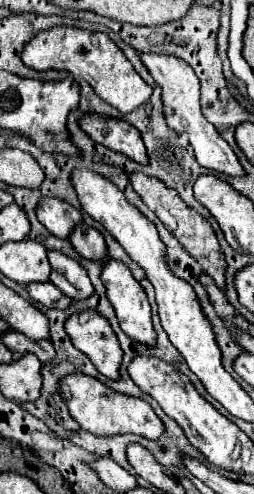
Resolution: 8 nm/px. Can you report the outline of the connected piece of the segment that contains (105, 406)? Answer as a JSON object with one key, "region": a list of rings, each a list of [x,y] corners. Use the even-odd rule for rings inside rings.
{"region":[[[71,373],[65,375],[61,381],[61,395],[65,399],[65,405],[69,407],[71,417],[89,433],[93,435],[117,435],[117,433],[135,433],[147,439],[159,439],[165,431],[163,421],[155,415],[151,405],[137,397],[127,397],[123,393],[115,393],[107,385],[103,385],[99,379],[83,375],[83,373]]]}

